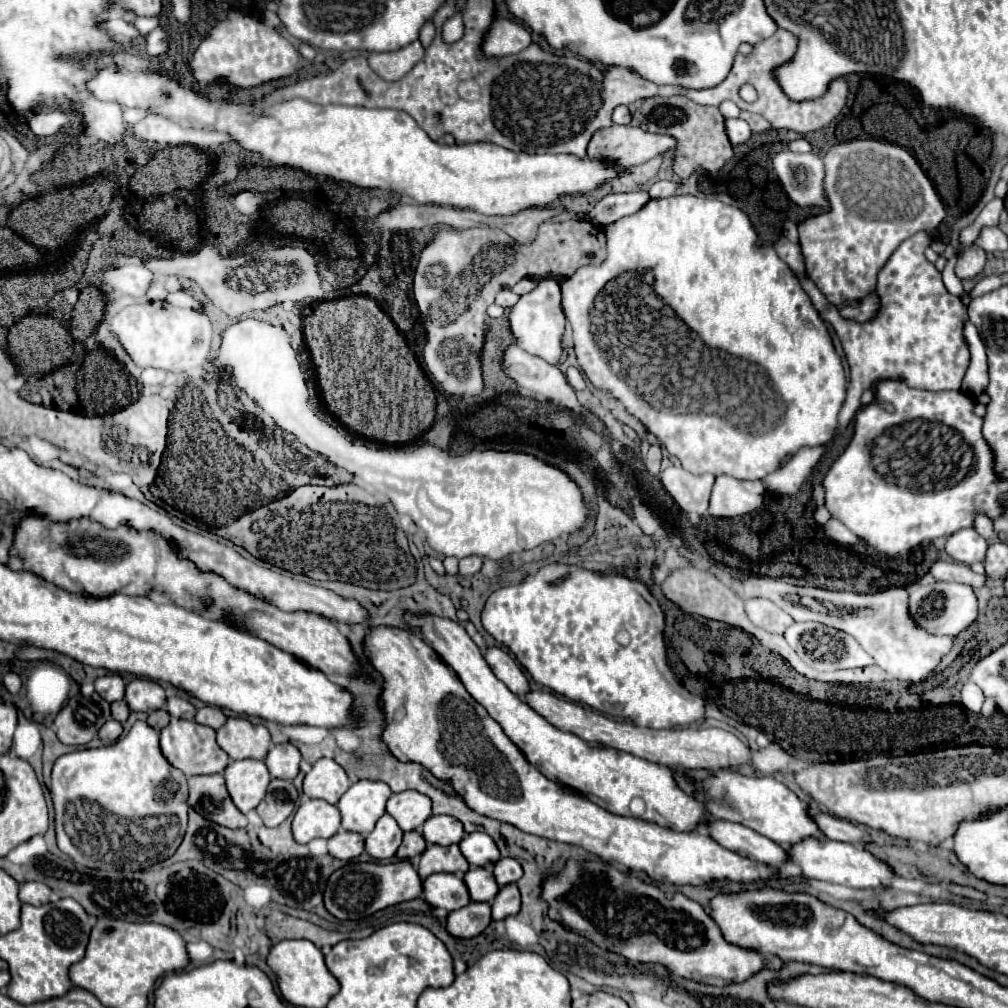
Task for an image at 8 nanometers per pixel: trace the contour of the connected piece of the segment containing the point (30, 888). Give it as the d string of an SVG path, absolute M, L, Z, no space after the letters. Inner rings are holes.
M25 882L25 884L21 884L21 888L19 888L19 898L21 898L21 902L33 904L33 906L47 904L47 902L49 902L49 896L51 896L51 890L49 890L49 886L45 886L43 882Z

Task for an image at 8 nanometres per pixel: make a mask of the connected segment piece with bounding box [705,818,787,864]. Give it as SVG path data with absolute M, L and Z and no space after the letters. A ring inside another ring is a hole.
M711 818L705 826L709 830L709 836L717 844L721 844L723 848L733 850L745 858L753 858L763 864L767 864L767 862L781 864L787 860L785 848L781 848L773 840L753 832L751 828L745 828L741 824L733 824L727 820L719 820L719 818Z

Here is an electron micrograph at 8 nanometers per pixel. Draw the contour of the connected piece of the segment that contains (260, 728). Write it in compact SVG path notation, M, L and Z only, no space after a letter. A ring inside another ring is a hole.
M229 718L217 730L217 742L233 760L263 760L271 746L271 734L263 724L255 726L243 718Z

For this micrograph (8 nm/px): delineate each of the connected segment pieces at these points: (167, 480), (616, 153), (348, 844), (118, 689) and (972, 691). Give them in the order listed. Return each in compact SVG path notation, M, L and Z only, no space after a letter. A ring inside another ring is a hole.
M193 384L193 396L179 396L179 400L177 400L177 404L175 404L175 410L173 410L173 414L171 414L171 418L169 418L169 442L167 442L167 448L165 448L165 454L163 454L163 460L161 460L161 466L159 466L159 472L157 472L157 478L155 478L155 482L153 482L153 484L151 484L151 494L153 494L153 496L155 496L155 498L159 498L159 500L161 500L161 502L163 502L163 504L165 504L165 506L169 506L169 508L171 508L171 510L173 510L173 512L175 512L175 514L177 514L177 516L179 516L179 518L183 518L183 520L185 520L185 522L189 522L189 524L193 524L193 526L197 526L197 528L201 528L201 530L209 530L209 532L215 532L215 530L217 530L217 528L223 528L223 526L227 526L227 524L231 524L231 522L235 522L235 520L237 520L237 518L241 518L241 516L243 516L243 514L247 514L247 512L249 512L249 502L265 502L265 504L269 504L269 502L273 502L273 500L277 500L277 498L283 498L283 496L287 496L287 494L289 494L289 490L295 490L295 488L297 488L297 486L303 486L303 484L323 484L323 486L337 486L337 484L343 484L343 482L349 482L349 480L351 480L351 478L349 478L349 474L347 474L347 472L345 472L345 470L339 470L339 468L337 468L337 466L333 466L333 464L329 464L329 462L327 462L327 460L323 460L323 458L321 458L321 456L319 456L319 454L317 454L317 452L311 452L311 450L309 450L309 448L307 448L307 446L305 446L305 444L301 444L301 442L295 442L295 440L293 440L293 434L287 434L287 432L283 432L283 430L281 430L281 428L277 428L277 426L265 426L265 430L255 430L255 434L257 434L257 436L255 436L255 446L249 446L249 448L247 448L247 450L245 450L245 404L243 404L243 402L241 402L241 404L237 404L237 406L235 406L235 410L227 410L227 416L225 416L225 414L223 414L223 402L225 402L225 400L227 400L227 402L231 402L231 400L233 400L233 398L235 398L235 396L237 396L237 394L239 394L239 390L237 390L237 388L233 388L233 386L219 386L219 388L217 388L217 386L215 386L215 388L211 388L211 386L207 386L207 384L205 384L205 386L199 386L199 384ZM209 404L211 404L211 406L213 406L213 408L215 408L215 410L217 410L217 412L219 412L219 414L215 414L215 416L213 416L213 418L209 418L209 410L211 410L211 406L209 406ZM221 416L225 416L225 420L227 420L227 426L223 426L223 428L221 428L221 430L209 430L209 426L217 426L217 422L221 422L221 420L223 420L223 418L221 418Z
M613 124L611 128L597 130L589 142L587 156L597 158L597 162L605 162L607 166L619 166L619 168L629 168L629 166L639 166L649 160L649 173L659 172L662 164L663 154L675 146L675 140L671 136L663 134L651 134L641 128L633 126L617 126Z
M337 832L329 838L329 854L333 858L357 858L363 852L363 836L355 832Z
M107 674L103 678L97 678L95 680L95 690L107 702L117 702L117 700L125 698L125 682L119 674Z
M967 682L961 690L960 705L968 712L979 712L981 704L983 704L985 696L981 692L979 686L975 686L973 682Z

